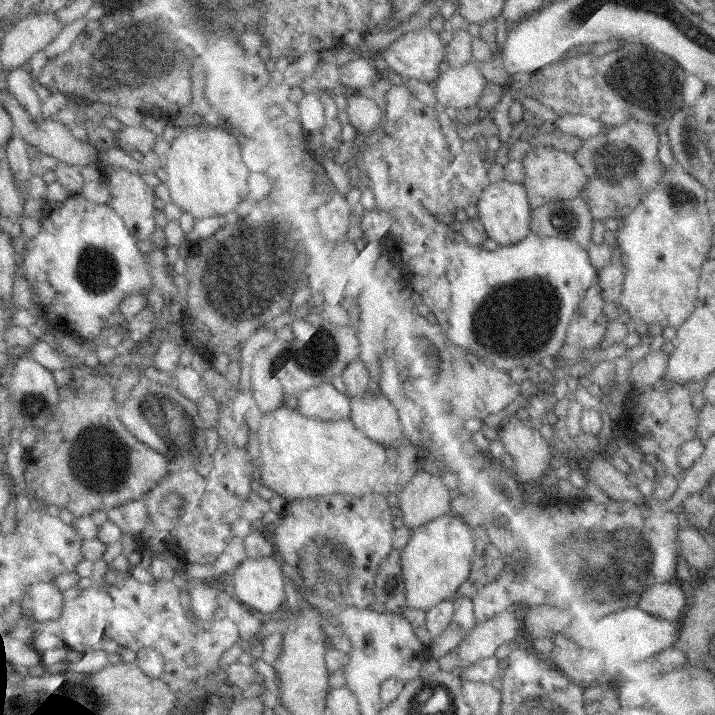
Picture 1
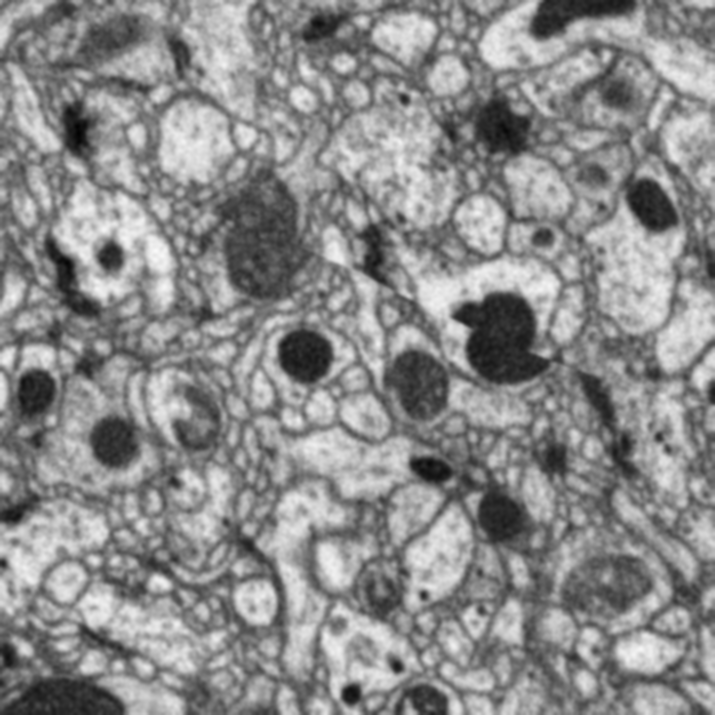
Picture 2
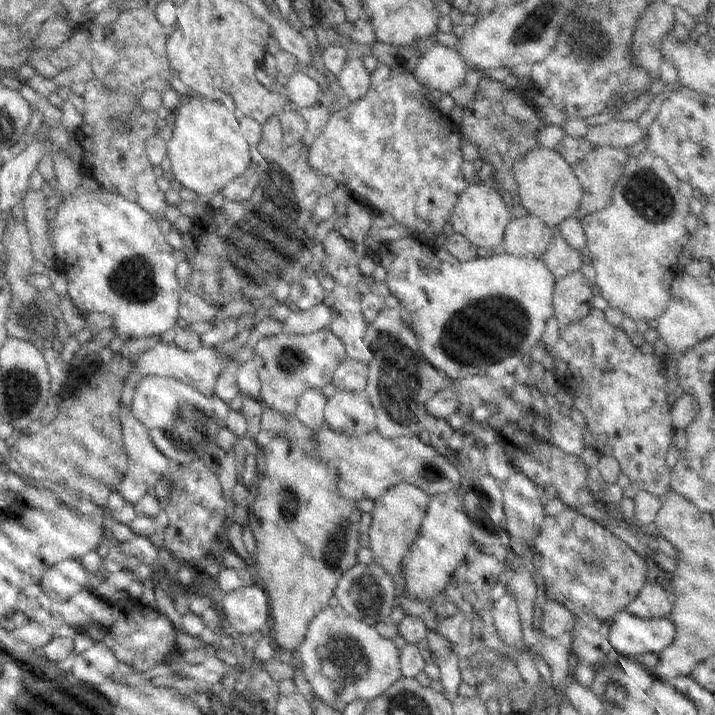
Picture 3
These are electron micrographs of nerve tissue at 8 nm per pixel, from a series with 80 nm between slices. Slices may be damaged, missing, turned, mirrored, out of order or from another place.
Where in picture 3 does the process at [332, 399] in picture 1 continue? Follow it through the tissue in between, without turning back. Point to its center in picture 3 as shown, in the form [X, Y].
[310, 405]

